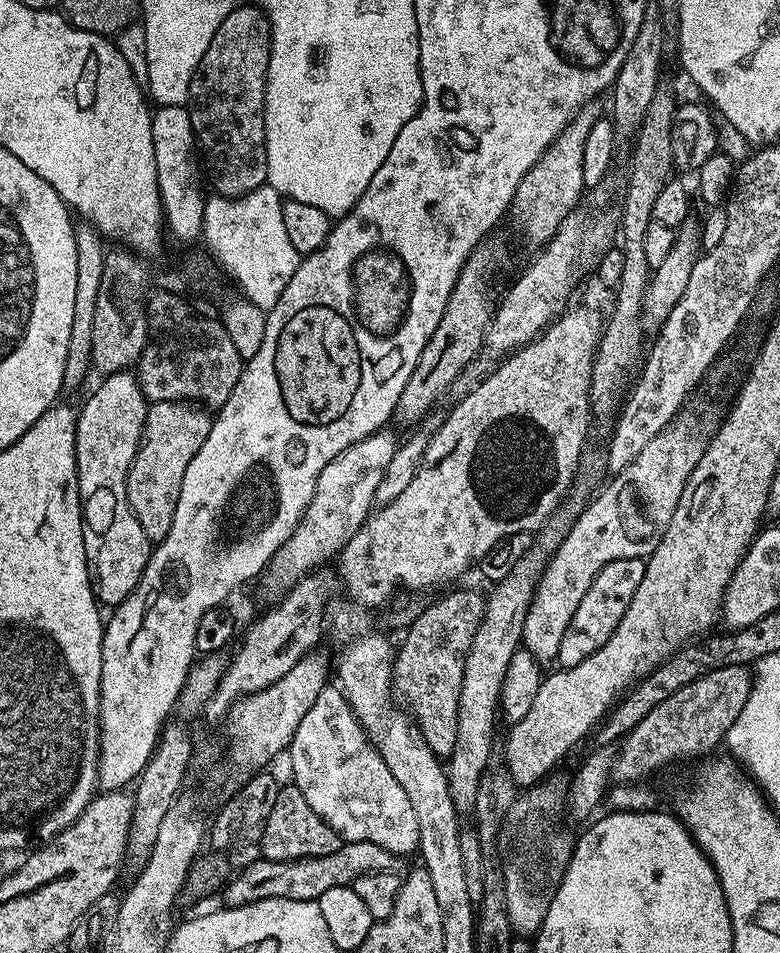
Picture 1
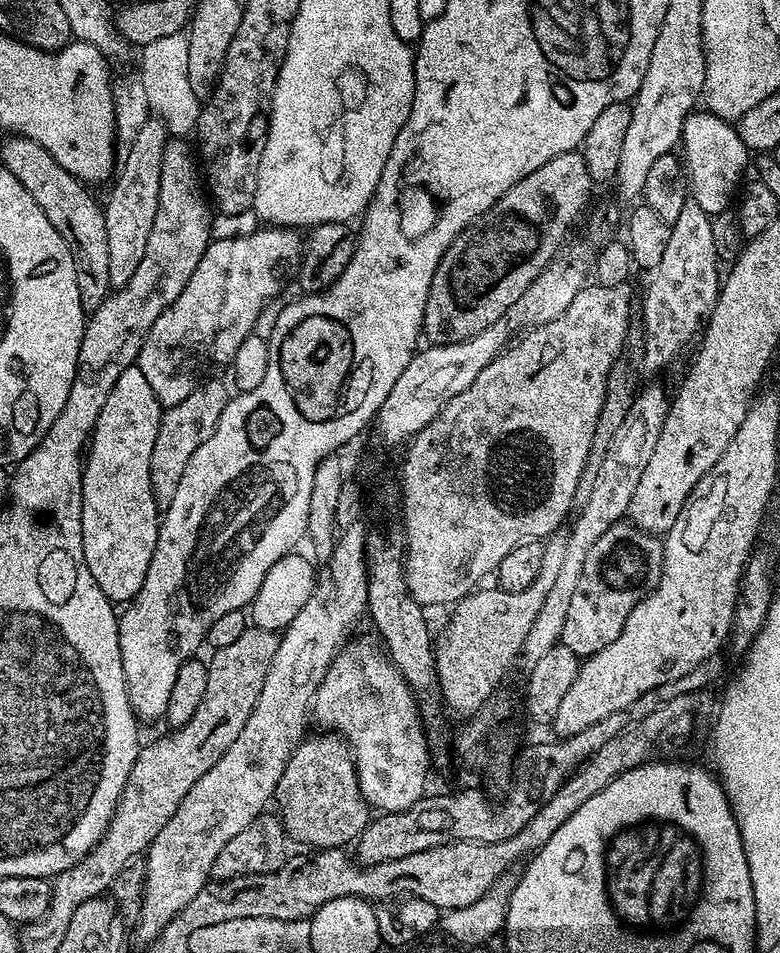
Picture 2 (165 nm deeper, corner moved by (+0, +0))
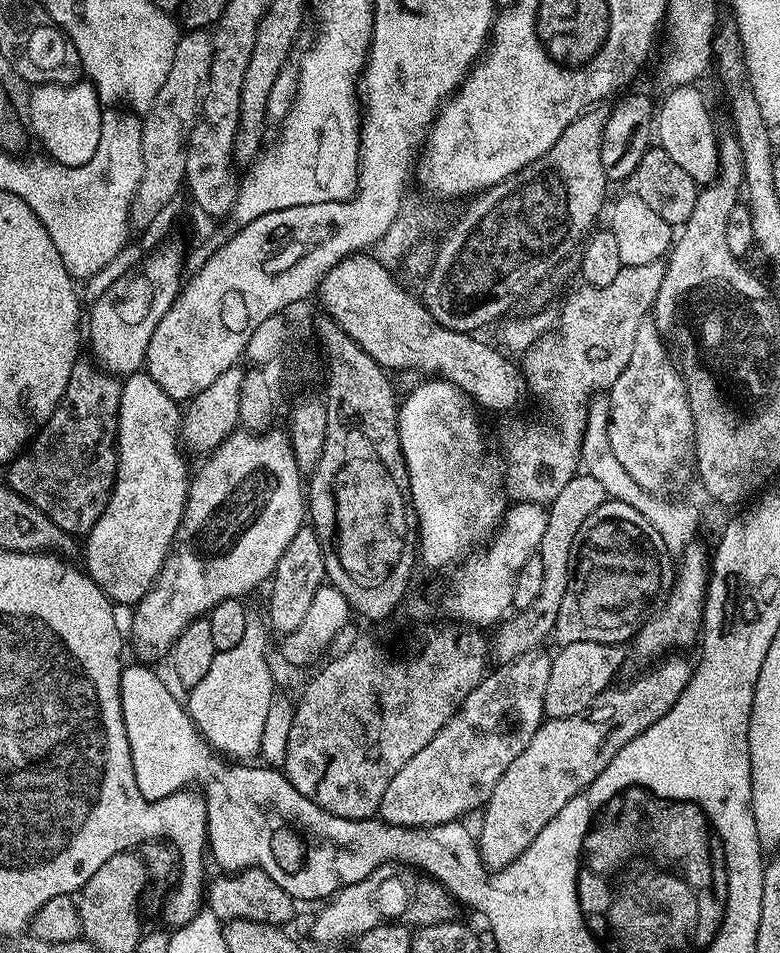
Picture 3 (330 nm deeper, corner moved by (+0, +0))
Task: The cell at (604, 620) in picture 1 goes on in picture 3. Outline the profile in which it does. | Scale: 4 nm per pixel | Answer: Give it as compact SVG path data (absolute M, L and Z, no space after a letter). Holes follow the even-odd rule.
M608 499L578 530L574 549L574 567L568 578L566 598L558 610L554 640L563 646L574 642L606 642L624 644L631 641L653 613L659 612L672 592L674 557L667 552L661 534L632 506Z

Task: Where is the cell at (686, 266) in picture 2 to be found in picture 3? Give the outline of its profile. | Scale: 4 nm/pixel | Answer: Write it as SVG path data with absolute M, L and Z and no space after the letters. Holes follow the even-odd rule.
M646 322L638 330L634 354L630 354L626 370L618 374L618 382L607 389L606 397L610 443L615 457L647 491L666 493L667 488L674 487L683 478L687 468L689 471L694 437L684 377L669 345L651 323Z

